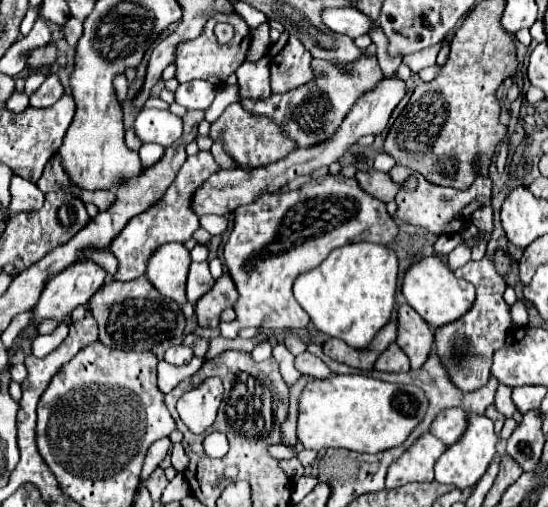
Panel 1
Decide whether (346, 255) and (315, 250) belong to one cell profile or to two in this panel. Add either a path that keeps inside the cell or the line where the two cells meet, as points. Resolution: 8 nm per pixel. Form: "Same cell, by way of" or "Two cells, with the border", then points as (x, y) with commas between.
Two cells, with the border (310, 321), (309, 315), (299, 306), (292, 291), (294, 281), (301, 274), (316, 268), (335, 248), (340, 248), (345, 244), (372, 242), (387, 245)

